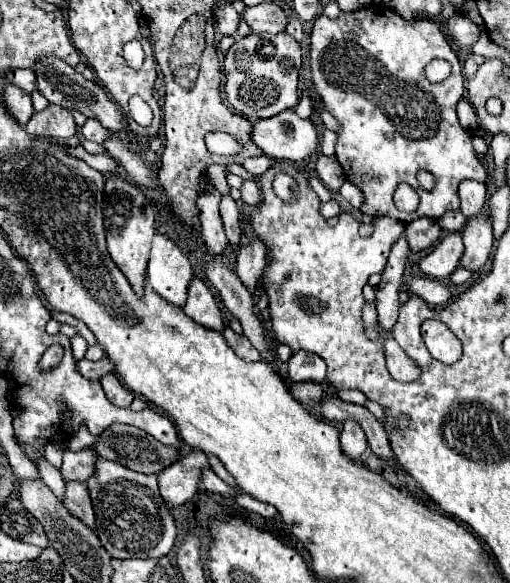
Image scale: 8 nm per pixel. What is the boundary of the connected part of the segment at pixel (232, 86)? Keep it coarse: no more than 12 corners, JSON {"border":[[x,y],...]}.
{"border":[[287,32],[235,40],[227,102],[271,118],[299,102],[301,46]]}

